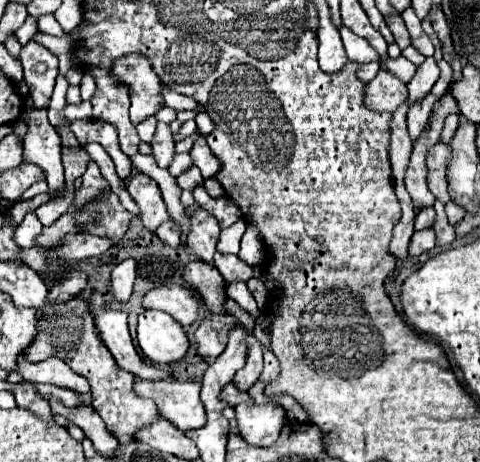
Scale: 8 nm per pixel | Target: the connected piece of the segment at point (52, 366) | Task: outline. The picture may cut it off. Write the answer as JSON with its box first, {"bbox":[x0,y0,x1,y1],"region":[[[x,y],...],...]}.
{"bbox":[19,361,89,395],"region":[[[43,361],[43,363],[19,363],[19,373],[29,383],[49,383],[63,389],[73,389],[75,393],[87,395],[89,393],[89,381],[77,373],[71,371],[67,363],[59,361]]]}

